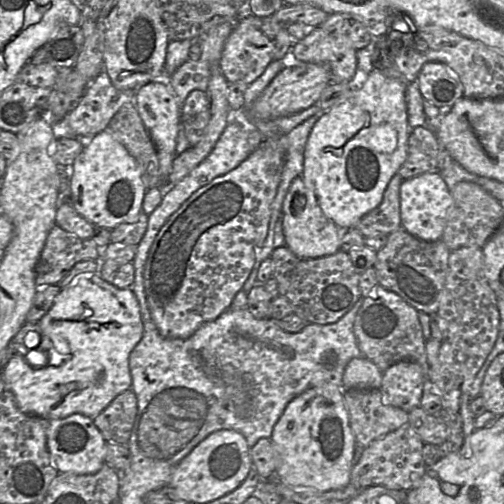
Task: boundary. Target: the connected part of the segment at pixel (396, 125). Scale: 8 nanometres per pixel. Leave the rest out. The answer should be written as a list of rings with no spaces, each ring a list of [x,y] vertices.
[[[373,69],[368,78],[352,90],[351,96],[326,110],[313,126],[304,151],[302,178],[314,192],[327,218],[341,230],[353,228],[368,212],[380,205],[391,178],[399,171],[408,155],[408,124],[405,92],[407,84]]]

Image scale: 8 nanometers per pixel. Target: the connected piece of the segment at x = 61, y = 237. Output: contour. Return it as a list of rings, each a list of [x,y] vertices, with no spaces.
[[[54,225],[35,267],[37,288],[58,284],[78,262],[101,260],[101,250],[94,241],[81,239]]]

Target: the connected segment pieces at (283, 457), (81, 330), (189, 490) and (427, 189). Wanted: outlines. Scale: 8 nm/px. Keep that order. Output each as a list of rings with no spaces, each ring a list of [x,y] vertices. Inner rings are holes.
[[[316,387],[296,396],[285,407],[270,438],[280,455],[280,465],[274,476],[294,490],[327,492],[350,483],[356,440],[342,388]]]
[[[98,273],[82,275],[73,284],[60,290],[52,307],[38,324],[49,338],[59,336],[67,341],[70,357],[61,365],[41,368],[31,366],[21,354],[10,358],[1,376],[5,389],[13,392],[22,412],[48,420],[66,418],[74,413],[94,419],[117,395],[131,389],[129,356],[142,338],[143,323],[139,303],[130,288],[117,288],[103,280]]]
[[[219,430],[208,435],[173,470],[169,486],[189,503],[207,503],[235,490],[252,468],[250,448],[242,434]]]
[[[426,172],[407,180],[400,186],[401,227],[423,241],[441,240],[453,198],[439,172]]]

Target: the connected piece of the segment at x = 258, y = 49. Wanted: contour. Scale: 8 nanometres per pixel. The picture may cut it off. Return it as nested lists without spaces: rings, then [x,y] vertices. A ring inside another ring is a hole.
[[[235,26],[225,41],[219,67],[229,83],[244,82],[250,85],[273,60],[274,43],[256,27]]]

